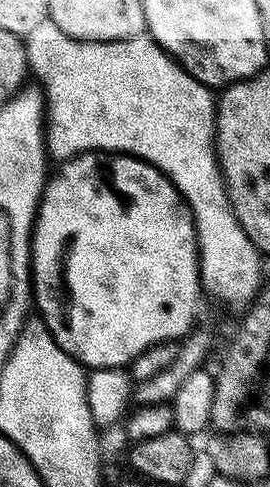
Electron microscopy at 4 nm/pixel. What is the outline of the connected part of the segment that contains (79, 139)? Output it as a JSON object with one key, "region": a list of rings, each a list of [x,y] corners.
{"region":[[[46,20],[38,24],[34,30],[24,35],[25,51],[32,77],[39,83],[45,96],[45,144],[50,159],[68,160],[76,155],[86,152],[116,152],[119,154],[132,154],[135,158],[141,158],[150,162],[156,170],[166,174],[173,182],[173,187],[189,205],[189,211],[193,213],[193,225],[197,227],[197,253],[199,255],[199,282],[209,293],[209,298],[216,300],[221,294],[221,193],[225,190],[225,181],[221,175],[221,166],[217,163],[217,103],[215,94],[208,86],[204,86],[199,80],[195,80],[174,59],[166,54],[165,49],[159,43],[148,36],[140,38],[128,38],[118,42],[84,42],[67,36],[67,32],[59,29],[54,22]]]}

